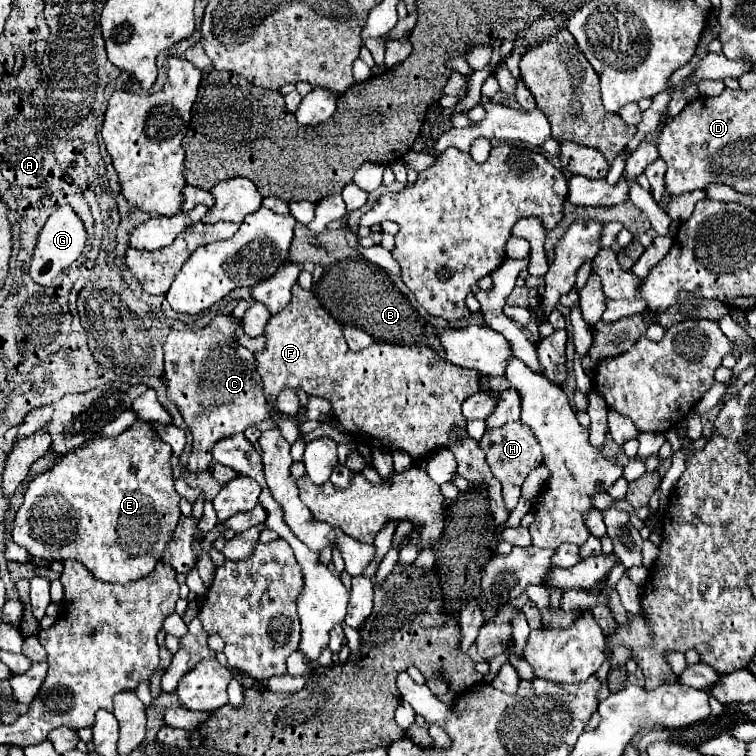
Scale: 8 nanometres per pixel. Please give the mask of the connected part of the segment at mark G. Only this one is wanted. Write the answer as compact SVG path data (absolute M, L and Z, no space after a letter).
M62 205L58 207L50 219L46 221L46 225L42 227L40 235L38 235L38 245L34 249L34 257L32 257L32 265L30 265L30 275L36 283L40 283L42 287L50 287L54 277L58 273L62 273L66 267L70 267L84 251L86 247L86 229L84 229L84 221L76 215L76 211L70 205Z

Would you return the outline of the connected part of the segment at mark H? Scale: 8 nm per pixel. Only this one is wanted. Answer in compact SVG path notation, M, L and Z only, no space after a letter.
M516 421L516 423L504 425L504 427L498 427L498 429L486 429L486 433L478 441L478 445L486 451L486 461L492 469L494 477L502 483L506 507L508 507L508 511L512 511L520 499L520 487L522 487L524 479L528 477L528 473L534 467L538 467L542 463L542 451L540 451L538 441L534 439L532 431L524 423Z

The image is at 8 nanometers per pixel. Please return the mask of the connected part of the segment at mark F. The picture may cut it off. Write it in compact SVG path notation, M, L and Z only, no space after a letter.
M298 283L292 287L292 301L288 307L270 317L266 337L268 345L256 355L256 365L268 399L276 401L280 389L286 385L292 389L302 387L308 395L326 397L332 403L334 417L344 431L372 449L402 449L414 459L426 457L430 451L448 443L448 431L454 425L466 425L460 405L466 397L478 391L478 371L448 365L448 361L440 359L438 353L428 347L402 347L400 351L398 345L382 342L373 343L362 351L350 351L336 319L324 311L318 299L310 291L304 291Z

